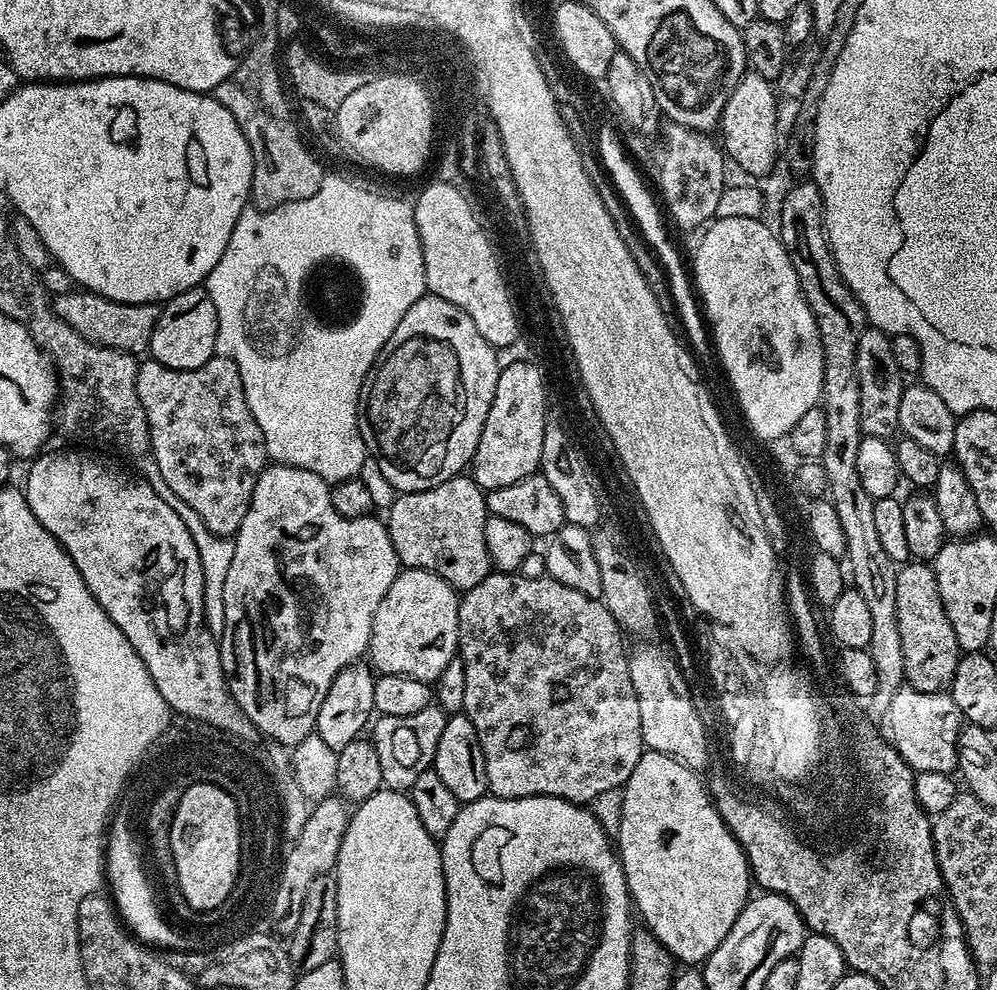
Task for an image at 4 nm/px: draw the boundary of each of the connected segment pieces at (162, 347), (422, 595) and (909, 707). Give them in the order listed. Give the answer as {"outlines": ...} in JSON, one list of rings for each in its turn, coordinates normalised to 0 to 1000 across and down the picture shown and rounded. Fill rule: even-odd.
{"outlines":[[[[204,290],[181,295],[160,312],[160,320],[154,329],[148,356],[151,363],[175,374],[195,374],[212,360],[218,359],[219,317],[215,305]]],[[[422,574],[402,577],[375,620],[371,664],[376,678],[435,689],[443,677],[447,677],[449,670],[458,666],[461,653],[460,615],[458,595],[436,578]]],[[[908,693],[897,701],[897,709],[893,709],[889,728],[895,734],[895,753],[916,780],[941,778],[955,782],[960,779],[959,751],[968,726],[950,698],[922,699],[917,694]]]]}

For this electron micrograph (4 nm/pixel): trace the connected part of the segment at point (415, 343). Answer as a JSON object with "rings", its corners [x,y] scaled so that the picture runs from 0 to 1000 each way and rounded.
{"rings":[[[427,297],[419,301],[419,305],[415,305],[415,309],[407,313],[407,317],[403,317],[403,325],[395,329],[395,337],[391,337],[387,349],[383,349],[377,367],[373,369],[371,383],[363,386],[363,394],[359,402],[359,434],[363,438],[368,460],[379,467],[379,475],[387,479],[387,487],[395,490],[398,498],[431,495],[451,483],[462,480],[472,470],[473,461],[479,451],[479,442],[483,438],[483,430],[487,426],[487,418],[491,418],[491,410],[495,406],[495,394],[499,390],[504,368],[503,365],[497,365],[497,360],[499,360],[498,353],[489,347],[487,341],[483,341],[483,337],[479,337],[479,329],[475,329],[475,325],[471,325],[471,321],[463,313],[459,313],[459,309],[443,301]]]}

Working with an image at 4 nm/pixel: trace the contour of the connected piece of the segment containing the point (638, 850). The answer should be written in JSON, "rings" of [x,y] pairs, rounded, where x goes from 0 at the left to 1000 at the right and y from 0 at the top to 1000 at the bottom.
{"rings":[[[653,758],[647,759],[640,770],[640,774],[636,774],[636,782],[632,782],[632,786],[627,790],[624,797],[626,809],[624,810],[624,830],[620,841],[620,847],[622,847],[622,853],[620,848],[620,864],[622,874],[626,877],[626,886],[630,892],[633,912],[636,914],[637,920],[639,917],[642,920],[643,927],[650,932],[649,940],[657,945],[662,951],[663,956],[681,973],[683,970],[683,975],[686,976],[705,975],[710,965],[722,955],[724,947],[728,947],[728,943],[732,943],[732,935],[736,935],[740,923],[752,908],[750,869],[746,866],[741,851],[735,846],[734,839],[726,832],[726,827],[719,822],[717,811],[712,807],[712,800],[707,789],[705,792],[698,784],[701,783],[695,777],[688,775],[686,772],[681,772],[674,764]]]}

